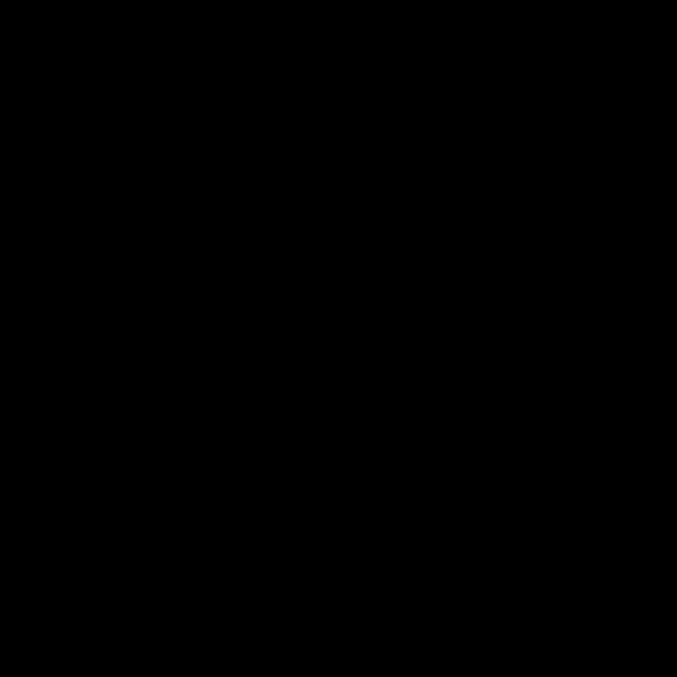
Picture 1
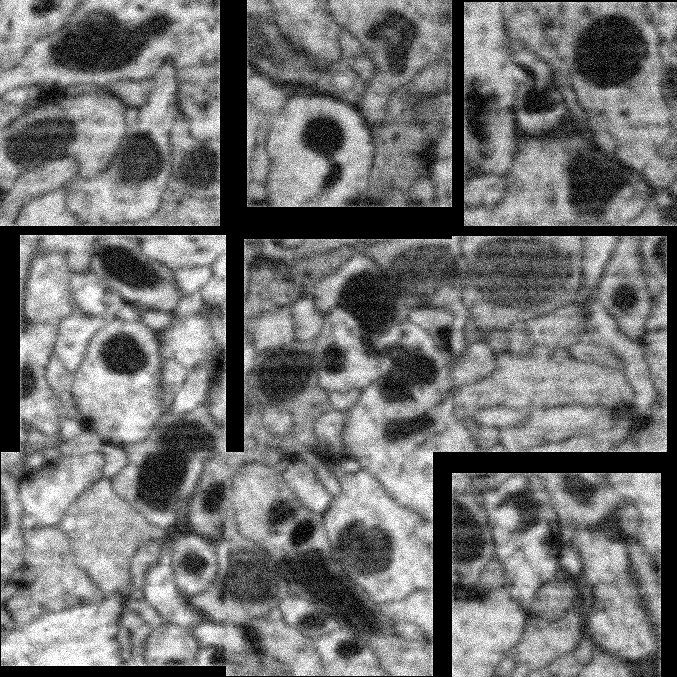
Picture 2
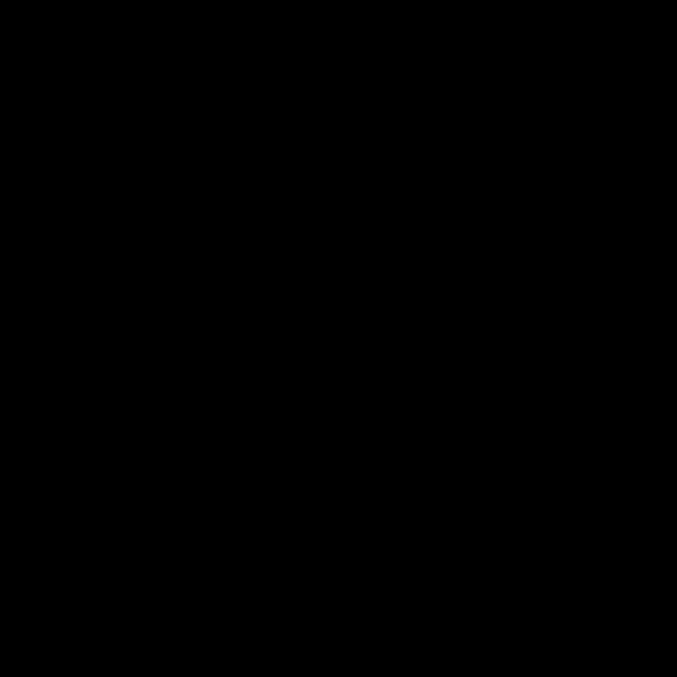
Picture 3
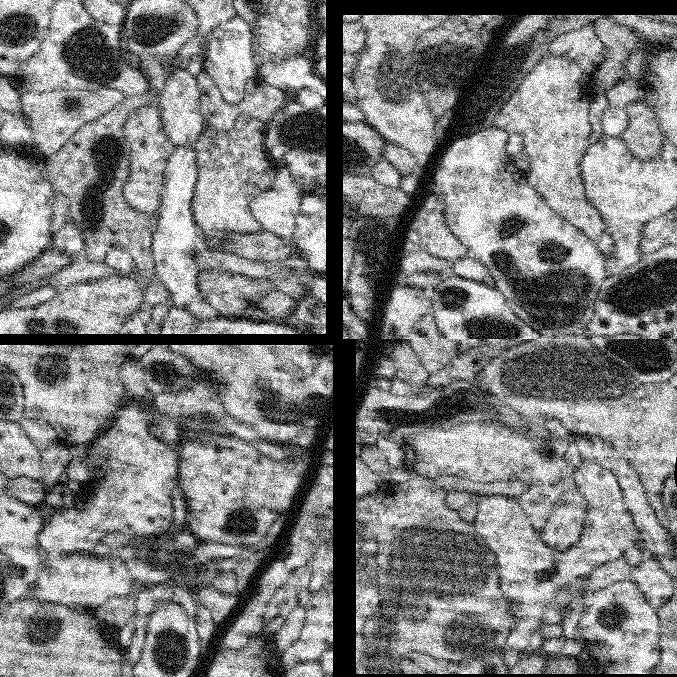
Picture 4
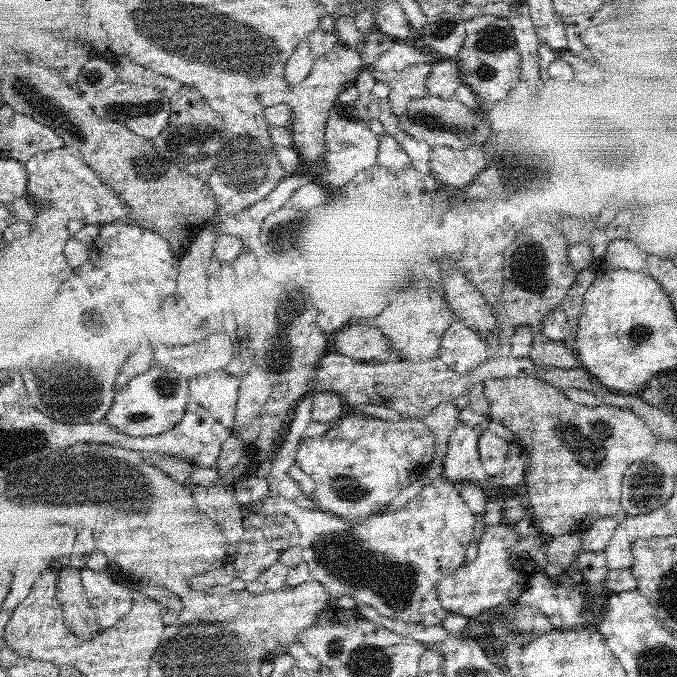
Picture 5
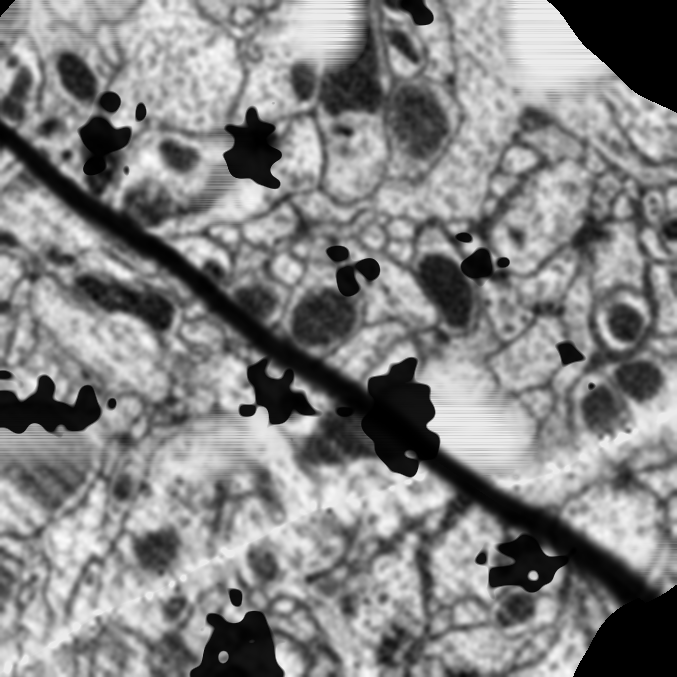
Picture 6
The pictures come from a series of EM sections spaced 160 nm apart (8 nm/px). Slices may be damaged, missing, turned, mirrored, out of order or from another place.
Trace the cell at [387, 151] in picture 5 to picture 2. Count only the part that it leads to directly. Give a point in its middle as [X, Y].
[72, 332]

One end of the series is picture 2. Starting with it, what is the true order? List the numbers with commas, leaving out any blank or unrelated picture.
2, 6, 4, 5

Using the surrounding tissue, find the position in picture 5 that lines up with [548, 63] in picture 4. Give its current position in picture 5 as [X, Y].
[59, 159]

